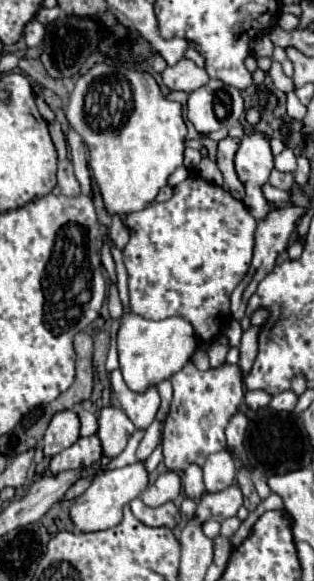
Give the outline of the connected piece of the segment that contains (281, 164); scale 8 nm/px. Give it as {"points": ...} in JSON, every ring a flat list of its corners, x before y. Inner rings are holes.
{"points":[[285,147,285,149,275,157,275,169,293,173,293,171,295,171,295,167,297,167,297,157,295,157,295,153,293,153,291,149,287,149,287,147]]}

